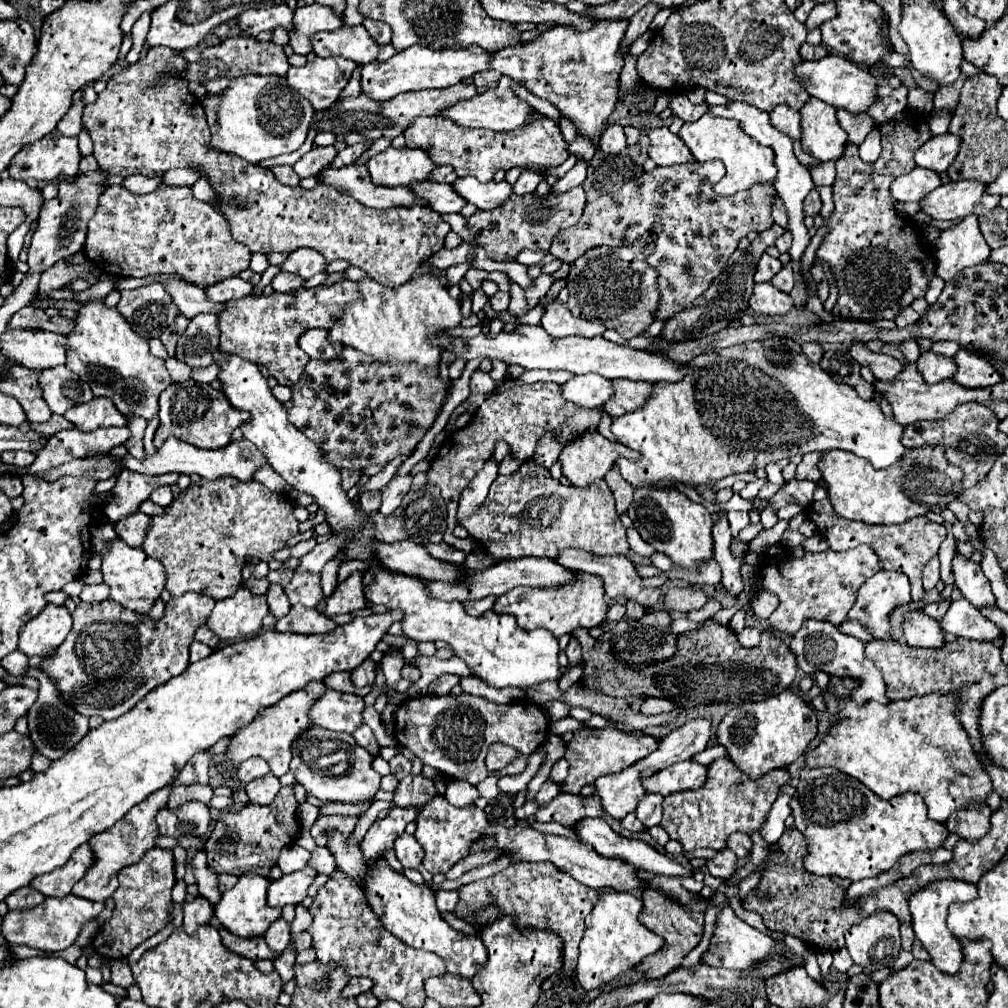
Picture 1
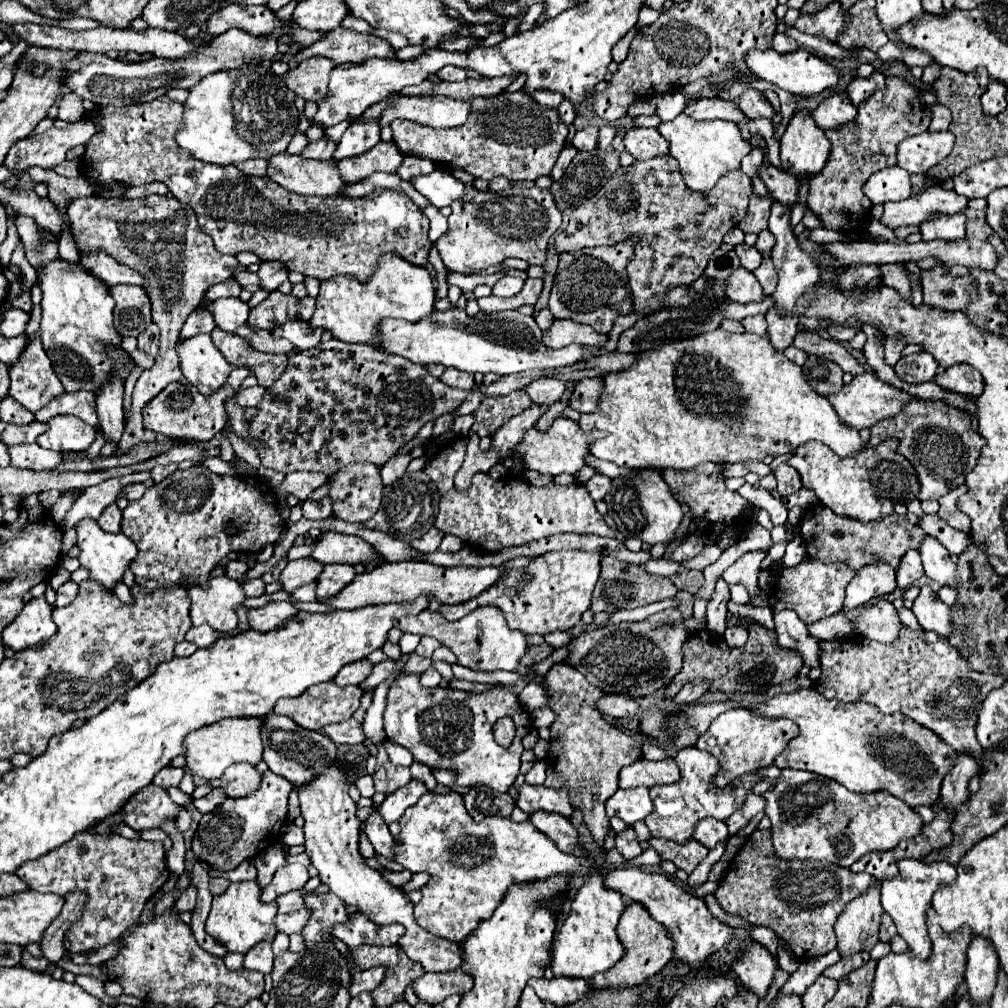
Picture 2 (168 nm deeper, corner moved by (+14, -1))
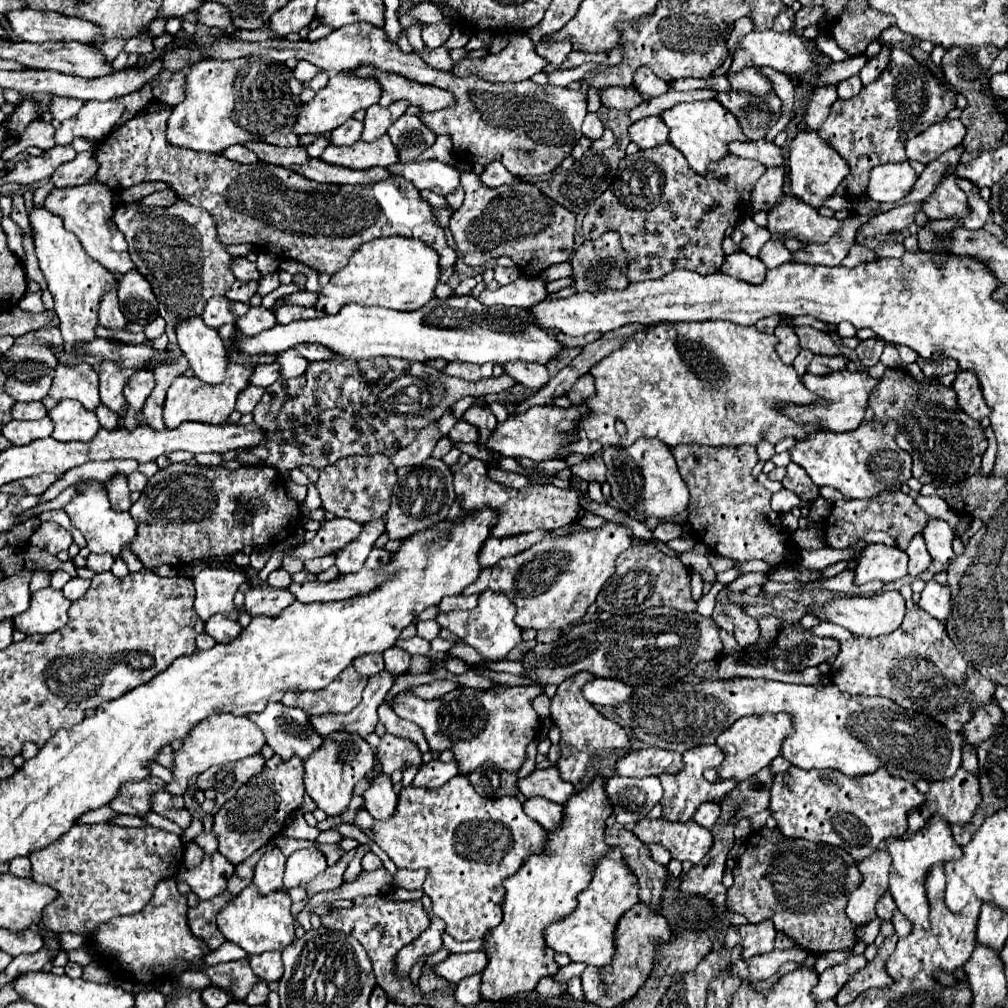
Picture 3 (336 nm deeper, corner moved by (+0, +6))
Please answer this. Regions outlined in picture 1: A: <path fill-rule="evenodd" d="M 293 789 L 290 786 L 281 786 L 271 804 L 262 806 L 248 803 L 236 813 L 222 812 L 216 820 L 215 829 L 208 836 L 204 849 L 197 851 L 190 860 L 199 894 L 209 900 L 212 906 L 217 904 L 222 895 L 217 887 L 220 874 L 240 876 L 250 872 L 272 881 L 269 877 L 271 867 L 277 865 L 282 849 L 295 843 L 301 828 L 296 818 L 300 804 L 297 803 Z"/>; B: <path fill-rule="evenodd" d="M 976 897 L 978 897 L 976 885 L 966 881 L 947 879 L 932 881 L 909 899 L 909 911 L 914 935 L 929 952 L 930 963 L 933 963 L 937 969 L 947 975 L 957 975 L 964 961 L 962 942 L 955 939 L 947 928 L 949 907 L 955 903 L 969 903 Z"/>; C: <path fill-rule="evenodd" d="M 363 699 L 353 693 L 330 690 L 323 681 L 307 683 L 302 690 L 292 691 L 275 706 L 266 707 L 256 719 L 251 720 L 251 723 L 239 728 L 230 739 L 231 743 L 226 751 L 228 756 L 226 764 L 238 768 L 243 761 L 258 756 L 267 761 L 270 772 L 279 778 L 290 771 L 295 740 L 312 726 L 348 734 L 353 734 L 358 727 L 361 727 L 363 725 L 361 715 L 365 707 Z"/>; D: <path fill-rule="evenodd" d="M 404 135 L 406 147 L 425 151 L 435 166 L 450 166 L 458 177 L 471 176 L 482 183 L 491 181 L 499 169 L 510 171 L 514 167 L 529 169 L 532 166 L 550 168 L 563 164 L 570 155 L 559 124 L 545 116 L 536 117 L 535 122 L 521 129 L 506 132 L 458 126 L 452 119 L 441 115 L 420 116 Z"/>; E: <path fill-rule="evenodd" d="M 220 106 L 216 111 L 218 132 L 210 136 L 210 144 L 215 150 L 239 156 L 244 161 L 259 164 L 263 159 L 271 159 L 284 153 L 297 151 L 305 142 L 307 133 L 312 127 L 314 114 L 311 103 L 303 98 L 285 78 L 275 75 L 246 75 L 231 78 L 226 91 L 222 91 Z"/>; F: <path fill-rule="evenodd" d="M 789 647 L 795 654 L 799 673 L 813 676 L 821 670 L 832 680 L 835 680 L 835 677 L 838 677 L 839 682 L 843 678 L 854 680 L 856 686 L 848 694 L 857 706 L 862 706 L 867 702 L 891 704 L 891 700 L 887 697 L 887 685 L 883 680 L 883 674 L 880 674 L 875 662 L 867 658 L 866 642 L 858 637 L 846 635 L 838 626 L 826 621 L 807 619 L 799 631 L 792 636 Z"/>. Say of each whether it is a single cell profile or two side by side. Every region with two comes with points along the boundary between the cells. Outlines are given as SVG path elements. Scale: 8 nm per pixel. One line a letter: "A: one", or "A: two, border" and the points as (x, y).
A: two, border (204, 849), (206, 864), (217, 875)
B: one
C: two, border (328, 689), (311, 706), (309, 715), (315, 725)
D: one
E: one
F: one

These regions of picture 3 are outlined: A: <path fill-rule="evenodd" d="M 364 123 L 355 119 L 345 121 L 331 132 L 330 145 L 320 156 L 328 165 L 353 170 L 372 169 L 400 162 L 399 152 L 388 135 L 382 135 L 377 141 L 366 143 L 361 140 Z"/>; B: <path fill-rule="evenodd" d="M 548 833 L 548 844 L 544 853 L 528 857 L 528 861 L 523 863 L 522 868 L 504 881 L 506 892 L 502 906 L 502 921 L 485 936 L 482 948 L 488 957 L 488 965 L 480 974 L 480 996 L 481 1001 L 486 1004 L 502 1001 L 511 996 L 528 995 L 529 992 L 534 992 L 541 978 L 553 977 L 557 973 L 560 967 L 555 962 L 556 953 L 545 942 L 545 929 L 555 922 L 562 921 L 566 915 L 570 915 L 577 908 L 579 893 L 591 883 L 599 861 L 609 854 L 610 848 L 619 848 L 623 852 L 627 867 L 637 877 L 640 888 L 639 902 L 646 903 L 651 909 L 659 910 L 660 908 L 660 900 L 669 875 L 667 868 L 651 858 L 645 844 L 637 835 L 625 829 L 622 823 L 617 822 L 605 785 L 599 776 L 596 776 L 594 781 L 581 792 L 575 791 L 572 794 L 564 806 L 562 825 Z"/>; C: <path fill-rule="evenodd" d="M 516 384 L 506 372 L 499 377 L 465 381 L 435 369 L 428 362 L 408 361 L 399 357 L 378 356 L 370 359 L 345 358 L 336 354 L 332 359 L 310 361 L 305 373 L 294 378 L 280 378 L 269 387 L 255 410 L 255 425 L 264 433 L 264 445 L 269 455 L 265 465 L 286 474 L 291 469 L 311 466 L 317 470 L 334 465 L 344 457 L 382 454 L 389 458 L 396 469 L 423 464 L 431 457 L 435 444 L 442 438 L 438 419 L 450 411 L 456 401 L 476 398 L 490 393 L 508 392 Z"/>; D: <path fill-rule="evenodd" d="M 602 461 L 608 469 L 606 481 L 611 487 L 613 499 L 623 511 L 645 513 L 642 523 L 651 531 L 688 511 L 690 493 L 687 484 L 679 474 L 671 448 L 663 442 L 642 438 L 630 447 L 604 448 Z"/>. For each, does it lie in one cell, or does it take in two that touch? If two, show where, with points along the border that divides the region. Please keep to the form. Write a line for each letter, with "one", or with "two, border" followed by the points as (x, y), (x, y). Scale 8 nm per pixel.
A: two, border (360, 140), (345, 146), (330, 144)
B: two, border (613, 814), (606, 819), (604, 830), (604, 840), (610, 847)
C: two, border (435, 422), (427, 424), (409, 444), (399, 448), (391, 457)
D: one

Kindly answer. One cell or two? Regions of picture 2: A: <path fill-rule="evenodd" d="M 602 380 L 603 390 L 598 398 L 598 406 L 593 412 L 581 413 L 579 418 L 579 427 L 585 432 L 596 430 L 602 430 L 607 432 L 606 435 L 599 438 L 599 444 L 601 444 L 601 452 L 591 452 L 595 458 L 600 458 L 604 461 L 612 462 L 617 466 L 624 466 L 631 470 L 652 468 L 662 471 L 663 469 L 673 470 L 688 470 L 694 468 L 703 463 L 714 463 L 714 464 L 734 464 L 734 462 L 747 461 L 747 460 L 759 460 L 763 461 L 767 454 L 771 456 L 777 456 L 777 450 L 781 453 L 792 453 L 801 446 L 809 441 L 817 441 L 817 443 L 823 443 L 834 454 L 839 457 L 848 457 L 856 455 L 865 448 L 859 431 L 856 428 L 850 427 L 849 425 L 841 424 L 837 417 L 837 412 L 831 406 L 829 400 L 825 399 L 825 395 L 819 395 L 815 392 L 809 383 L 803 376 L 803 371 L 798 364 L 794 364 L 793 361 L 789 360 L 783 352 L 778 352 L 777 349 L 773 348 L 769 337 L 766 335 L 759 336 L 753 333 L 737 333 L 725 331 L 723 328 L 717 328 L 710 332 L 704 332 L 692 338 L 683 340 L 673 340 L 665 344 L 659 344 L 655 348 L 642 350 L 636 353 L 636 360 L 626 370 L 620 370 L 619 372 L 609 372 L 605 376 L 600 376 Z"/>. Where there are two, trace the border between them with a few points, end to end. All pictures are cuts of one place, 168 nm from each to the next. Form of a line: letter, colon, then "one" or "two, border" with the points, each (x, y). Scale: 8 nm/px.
A: one

